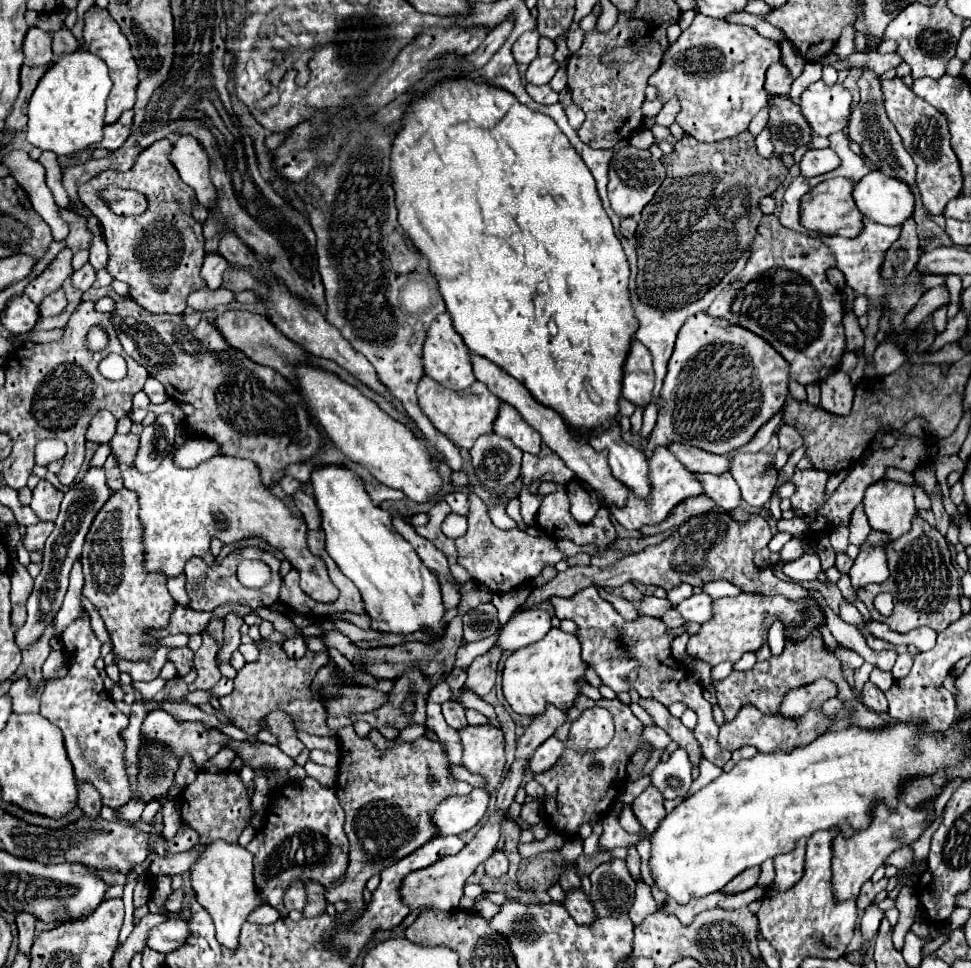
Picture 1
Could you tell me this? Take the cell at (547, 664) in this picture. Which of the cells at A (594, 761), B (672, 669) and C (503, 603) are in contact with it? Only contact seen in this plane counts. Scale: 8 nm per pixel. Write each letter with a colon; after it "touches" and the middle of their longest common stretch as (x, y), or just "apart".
A: touches (574, 700)
B: touches (580, 649)
C: apart

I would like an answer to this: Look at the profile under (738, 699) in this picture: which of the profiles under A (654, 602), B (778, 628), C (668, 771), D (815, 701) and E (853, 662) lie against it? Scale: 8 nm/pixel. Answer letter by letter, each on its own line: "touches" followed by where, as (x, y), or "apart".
A: apart
B: touches (783, 648)
C: apart
D: touches (809, 684)
E: touches (833, 656)

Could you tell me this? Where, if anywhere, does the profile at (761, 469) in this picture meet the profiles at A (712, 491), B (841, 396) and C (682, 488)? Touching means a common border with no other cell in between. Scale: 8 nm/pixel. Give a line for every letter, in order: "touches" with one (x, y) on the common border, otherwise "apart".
A: touches (736, 483)
B: apart
C: apart

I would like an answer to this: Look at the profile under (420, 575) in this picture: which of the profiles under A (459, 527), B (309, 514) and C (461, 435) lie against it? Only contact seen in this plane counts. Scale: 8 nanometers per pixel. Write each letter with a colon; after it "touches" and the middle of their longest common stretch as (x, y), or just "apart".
A: apart
B: touches (317, 508)
C: apart

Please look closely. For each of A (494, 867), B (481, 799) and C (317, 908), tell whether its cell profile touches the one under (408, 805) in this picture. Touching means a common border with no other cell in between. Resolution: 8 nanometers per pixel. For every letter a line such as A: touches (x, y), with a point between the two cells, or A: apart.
A: apart
B: touches (442, 800)
C: touches (325, 896)

